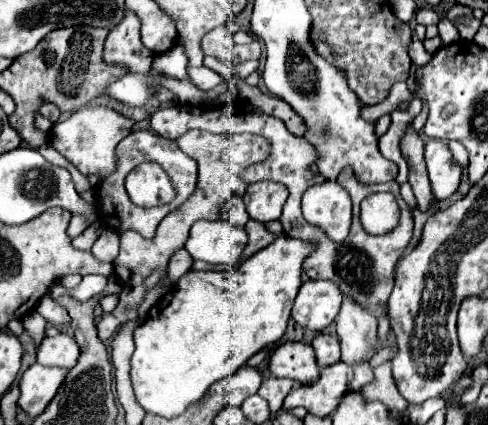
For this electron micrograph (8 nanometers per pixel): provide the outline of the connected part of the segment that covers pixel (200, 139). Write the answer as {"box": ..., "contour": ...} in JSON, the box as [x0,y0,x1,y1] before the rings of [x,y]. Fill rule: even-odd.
{"box":[114,130,268,286],"contour":[[[192,130],[184,134],[184,150],[190,158],[198,162],[198,186],[196,192],[184,202],[184,206],[170,212],[160,224],[154,238],[146,240],[138,234],[120,234],[120,254],[114,260],[114,274],[122,284],[140,286],[152,270],[164,268],[170,256],[180,250],[186,240],[190,226],[198,220],[230,220],[232,224],[244,226],[248,220],[242,196],[246,192],[246,182],[242,182],[240,174],[250,166],[266,158],[268,142],[256,134],[210,134]]]}

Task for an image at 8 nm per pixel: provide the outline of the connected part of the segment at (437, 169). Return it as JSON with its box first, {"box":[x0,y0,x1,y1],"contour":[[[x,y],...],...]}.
{"box":[424,140,462,200],"contour":[[[428,140],[424,146],[424,160],[430,174],[432,192],[438,200],[452,196],[460,184],[462,168],[454,162],[446,142]]]}

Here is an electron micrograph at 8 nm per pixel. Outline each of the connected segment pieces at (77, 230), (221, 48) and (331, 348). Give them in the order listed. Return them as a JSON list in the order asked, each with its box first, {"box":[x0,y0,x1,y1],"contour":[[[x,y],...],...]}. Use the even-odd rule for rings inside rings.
[{"box":[68,214,88,238],"contour":[[[72,214],[72,220],[70,220],[70,228],[68,228],[68,234],[74,238],[74,236],[78,236],[78,234],[82,234],[86,228],[88,228],[88,224],[86,224],[86,216],[82,218],[84,214]]]},{"box":[202,26,234,60],"contour":[[[218,26],[202,38],[204,54],[214,56],[218,60],[230,60],[232,48],[234,48],[234,42],[232,42],[232,36],[230,36],[226,26]]]},{"box":[312,332,340,368],"contour":[[[320,332],[314,340],[312,340],[312,348],[316,352],[316,362],[320,368],[334,364],[340,360],[340,344],[338,338],[334,334],[326,334]]]}]

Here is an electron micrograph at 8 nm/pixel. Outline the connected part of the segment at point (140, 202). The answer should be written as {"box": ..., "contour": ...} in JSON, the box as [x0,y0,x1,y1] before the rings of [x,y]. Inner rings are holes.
{"box":[126,162,176,208],"contour":[[[142,162],[126,176],[128,196],[136,206],[152,208],[170,204],[176,198],[174,184],[156,162]]]}

